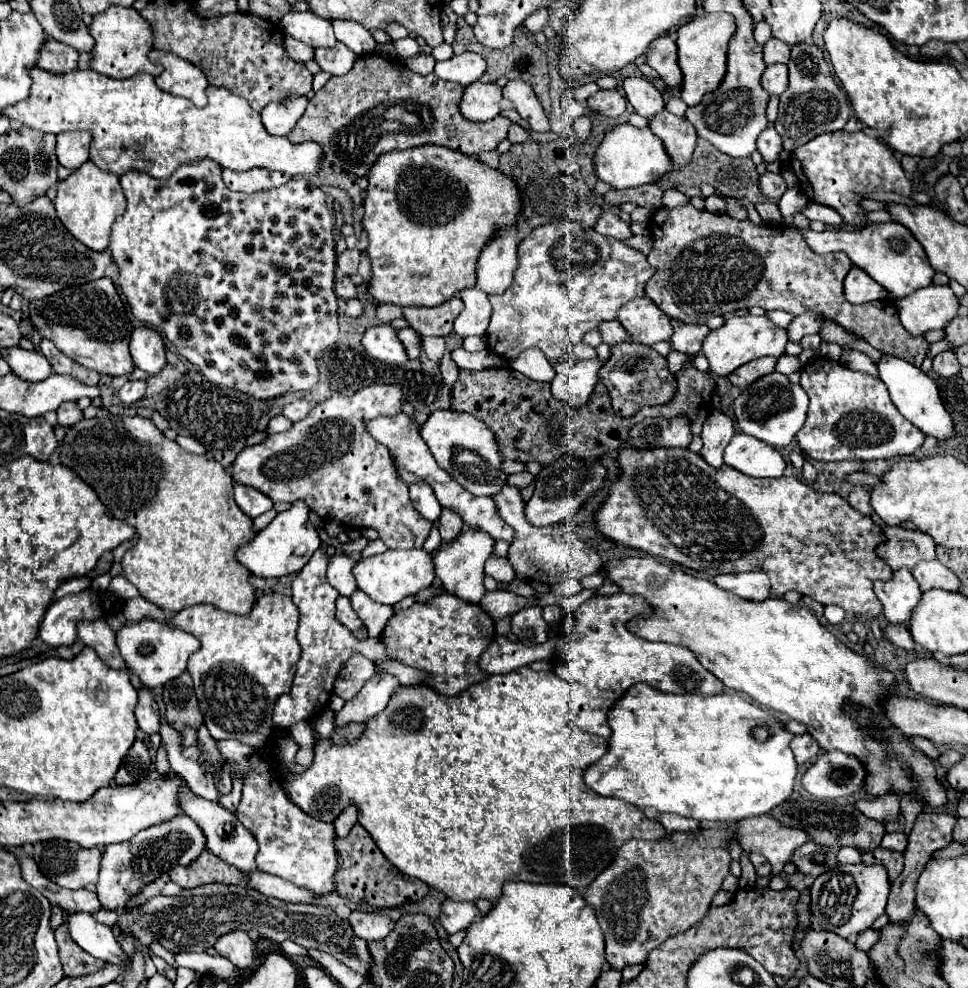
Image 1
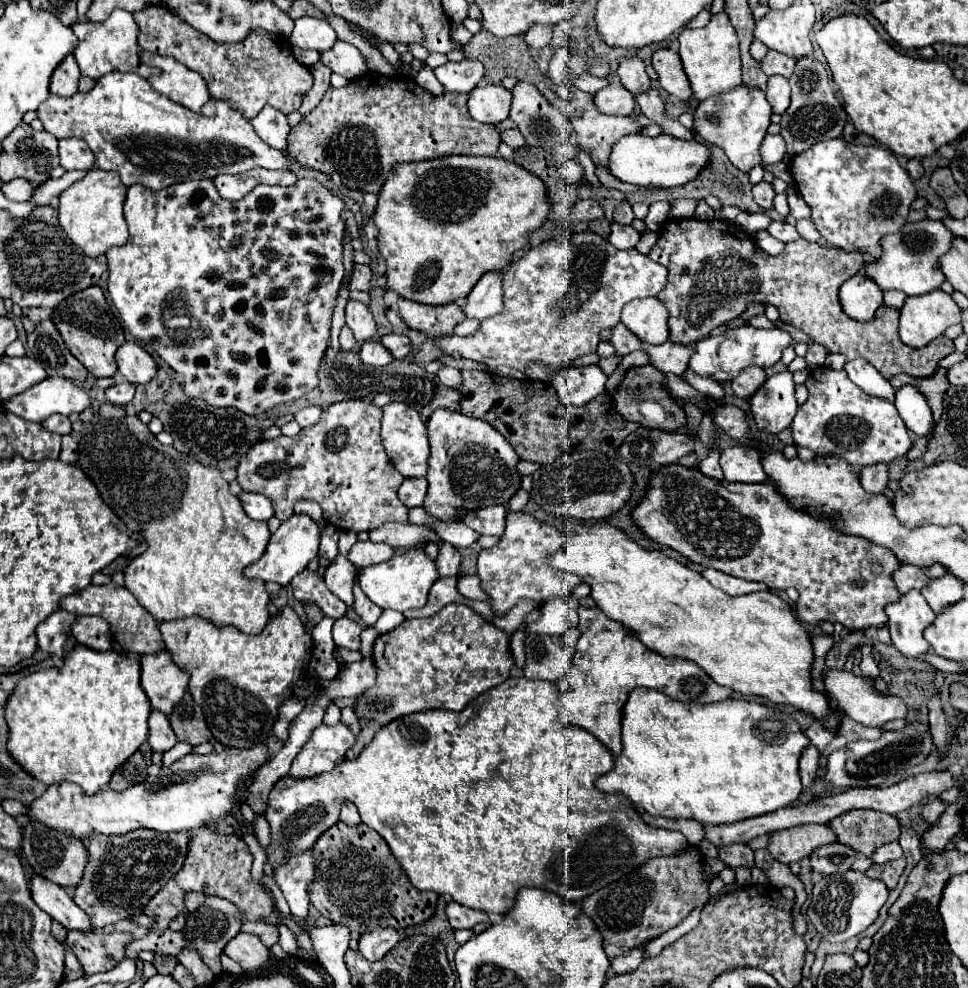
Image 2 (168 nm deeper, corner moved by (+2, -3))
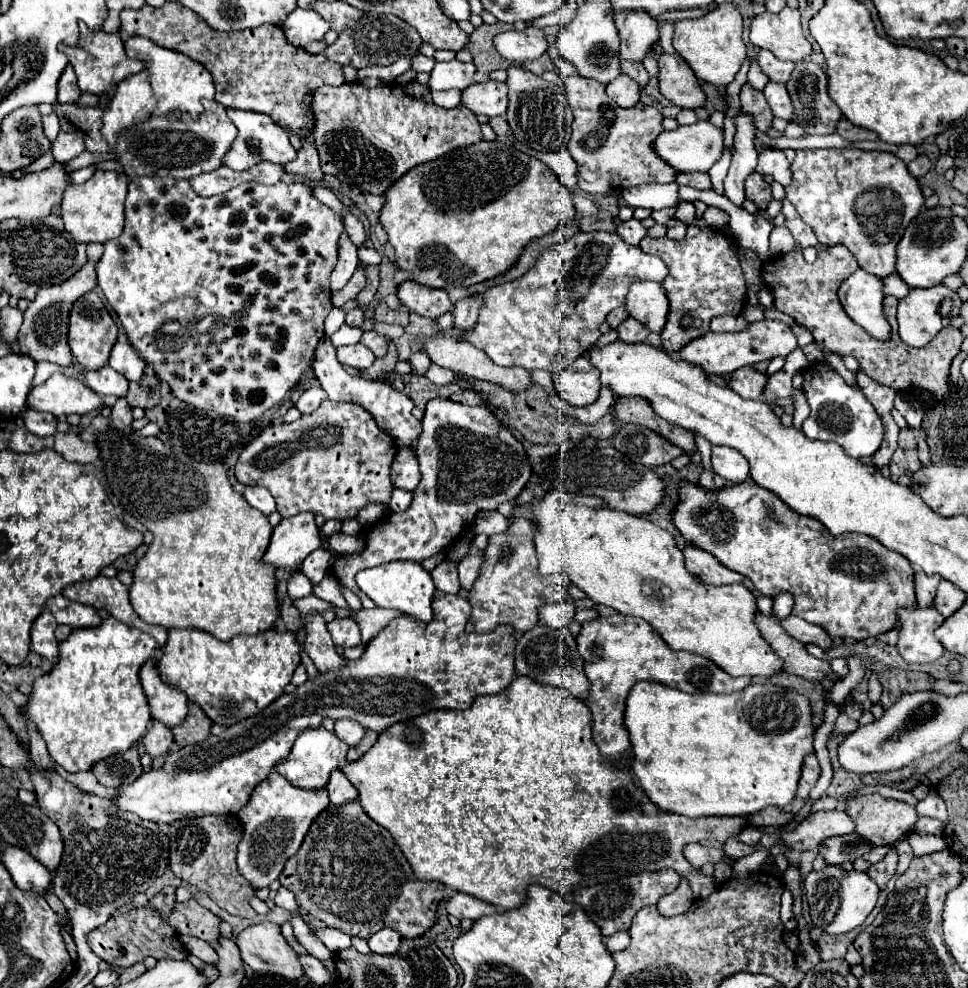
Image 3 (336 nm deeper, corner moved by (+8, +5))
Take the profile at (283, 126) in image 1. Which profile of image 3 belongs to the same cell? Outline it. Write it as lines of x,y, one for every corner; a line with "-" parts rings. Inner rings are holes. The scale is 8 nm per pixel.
228,108
228,118
238,128
238,138
232,144
232,150
224,156
224,166
232,170
248,170
258,162
274,162
274,164
288,164
296,158
296,150
288,140
288,134
278,126
268,114
264,112
248,112
248,110
236,110

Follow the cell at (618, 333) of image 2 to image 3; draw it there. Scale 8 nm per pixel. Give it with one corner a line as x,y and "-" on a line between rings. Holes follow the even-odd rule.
626,318
622,324
618,324
616,332
618,332
618,338
620,338
622,342
634,342
634,344
636,344
636,342
644,342
646,336
650,334
650,332
644,328
644,324
636,322
634,318

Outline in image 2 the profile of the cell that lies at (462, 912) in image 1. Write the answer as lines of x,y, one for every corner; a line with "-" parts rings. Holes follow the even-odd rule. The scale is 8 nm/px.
450,902
446,906
446,916
448,916
448,920
450,920
454,930
474,928
478,922
490,922
486,912
474,910
474,908
466,908
466,906
458,904
458,902

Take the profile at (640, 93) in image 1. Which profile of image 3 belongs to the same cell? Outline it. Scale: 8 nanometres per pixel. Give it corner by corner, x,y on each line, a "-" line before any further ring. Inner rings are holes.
616,14
614,22
620,36
620,60
640,62
658,40
656,20
648,18
648,14

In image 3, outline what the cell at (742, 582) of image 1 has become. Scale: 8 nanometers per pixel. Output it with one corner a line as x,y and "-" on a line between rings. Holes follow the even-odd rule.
694,546
684,548
684,558
686,558
686,568
706,584
730,586
730,584
740,584
744,580
742,574
728,570
712,554
704,550
696,550

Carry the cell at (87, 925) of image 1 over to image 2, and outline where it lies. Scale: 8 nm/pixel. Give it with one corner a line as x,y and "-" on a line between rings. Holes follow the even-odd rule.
40,874
30,876
30,894
32,900
54,920
58,920
68,930
90,930
90,918
74,904
74,900
62,890
60,886
54,886
54,882
48,882
46,878
40,878

